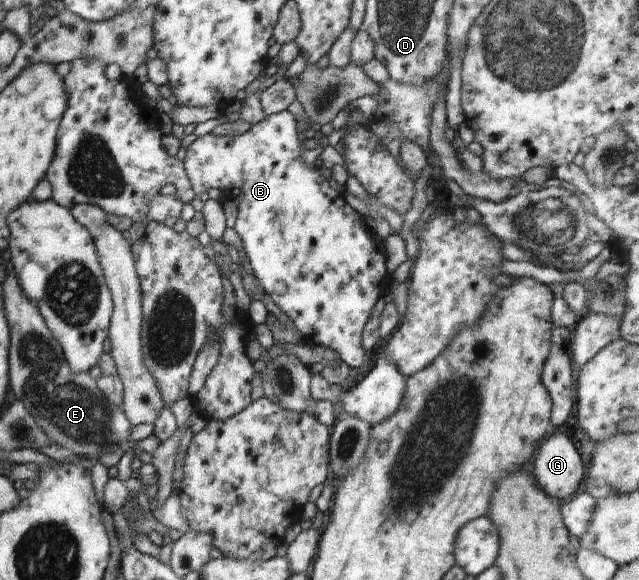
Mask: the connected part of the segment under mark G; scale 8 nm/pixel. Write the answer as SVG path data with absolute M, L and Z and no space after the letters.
M552 434L536 454L533 474L542 490L562 503L583 488L584 464L566 434Z

